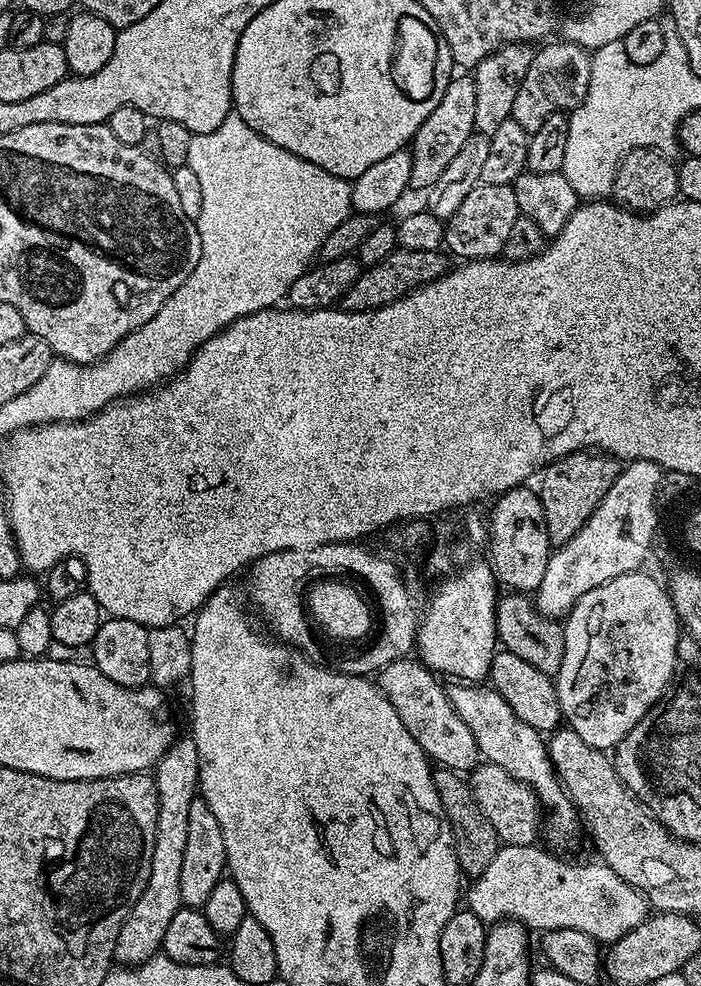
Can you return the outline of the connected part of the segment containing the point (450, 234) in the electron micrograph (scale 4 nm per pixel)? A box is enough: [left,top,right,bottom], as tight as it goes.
[443,184,520,262]

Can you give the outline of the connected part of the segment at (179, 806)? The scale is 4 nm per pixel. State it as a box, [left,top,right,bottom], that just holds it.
[115,738,200,966]

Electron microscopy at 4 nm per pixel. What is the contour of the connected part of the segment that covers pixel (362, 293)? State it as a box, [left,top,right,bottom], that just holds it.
[342,247,449,312]

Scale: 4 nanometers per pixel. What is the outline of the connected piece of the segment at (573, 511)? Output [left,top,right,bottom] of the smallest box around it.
[538,450,621,546]

